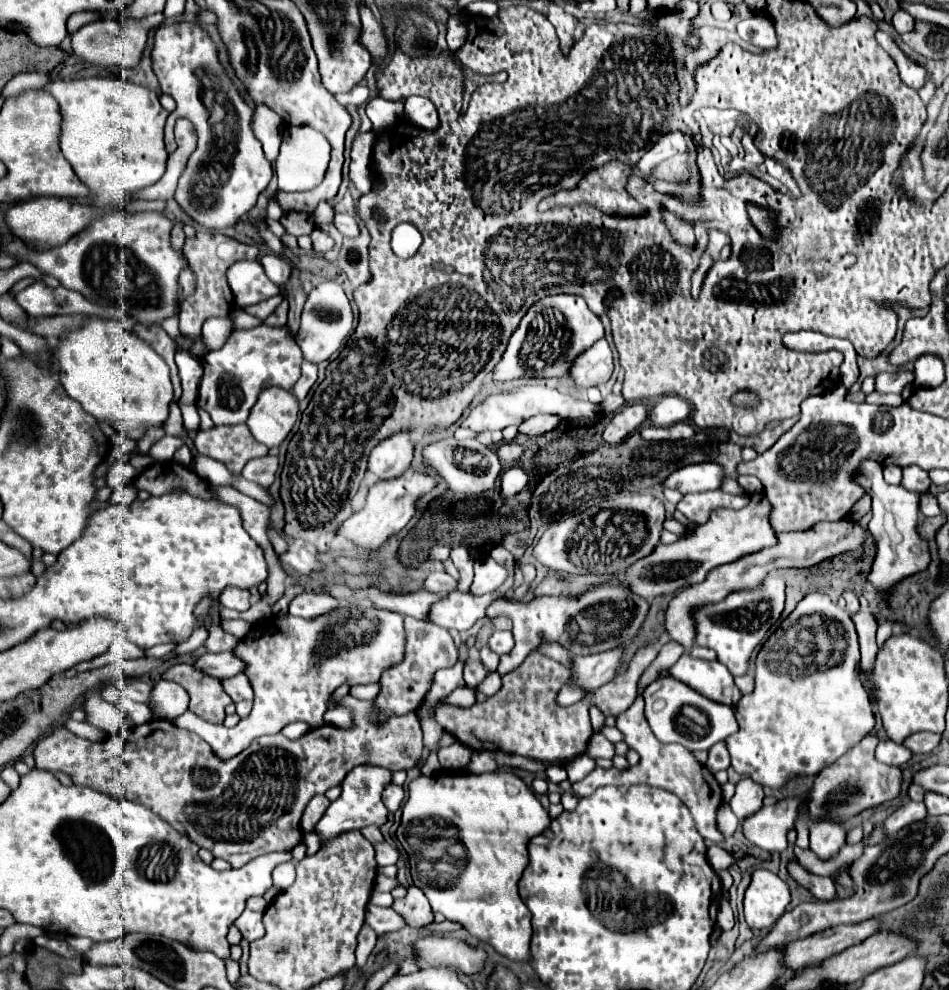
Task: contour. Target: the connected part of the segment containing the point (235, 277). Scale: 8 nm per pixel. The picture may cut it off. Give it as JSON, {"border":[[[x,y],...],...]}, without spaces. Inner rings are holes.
{"border":[[[258,259],[254,261],[236,261],[228,271],[228,285],[234,293],[234,301],[238,307],[256,305],[260,301],[266,301],[274,295],[280,295],[280,287],[272,283],[264,267]]]}

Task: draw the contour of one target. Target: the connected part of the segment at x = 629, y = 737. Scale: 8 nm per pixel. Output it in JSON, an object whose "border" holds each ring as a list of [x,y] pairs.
{"border":[[[640,693],[636,697],[636,701],[624,713],[620,713],[616,717],[616,727],[624,735],[624,741],[630,743],[630,747],[638,751],[638,755],[640,755],[638,765],[628,767],[624,771],[614,769],[614,767],[610,767],[610,769],[596,767],[590,775],[586,775],[582,781],[572,785],[574,793],[578,797],[588,797],[598,787],[604,787],[604,785],[626,785],[626,783],[644,783],[644,785],[650,785],[650,787],[668,789],[668,791],[672,791],[674,795],[678,795],[686,803],[686,807],[690,809],[694,821],[696,821],[696,829],[700,831],[700,835],[710,843],[722,843],[724,835],[722,835],[722,831],[718,829],[718,823],[716,823],[716,811],[722,805],[722,789],[720,789],[718,781],[694,757],[692,751],[688,751],[686,747],[680,747],[680,745],[664,745],[652,735],[646,719],[644,719],[644,697]]]}

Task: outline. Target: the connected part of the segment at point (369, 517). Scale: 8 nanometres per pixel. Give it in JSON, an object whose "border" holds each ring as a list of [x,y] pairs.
{"border":[[[410,467],[404,475],[400,477],[394,477],[394,479],[382,479],[382,481],[376,481],[372,487],[370,487],[370,493],[368,493],[368,499],[364,503],[364,507],[354,513],[338,531],[338,535],[344,535],[348,539],[352,539],[360,549],[366,549],[366,551],[378,551],[378,547],[388,539],[392,537],[394,533],[398,533],[410,519],[412,515],[416,513],[416,505],[418,501],[430,493],[434,487],[438,485],[436,477],[418,469],[418,467]]]}

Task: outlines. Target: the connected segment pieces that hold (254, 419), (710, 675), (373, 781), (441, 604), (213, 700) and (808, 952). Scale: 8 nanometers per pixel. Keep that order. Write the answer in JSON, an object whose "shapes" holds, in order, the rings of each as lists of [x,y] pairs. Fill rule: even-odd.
{"shapes":[[[[268,387],[260,393],[260,399],[252,407],[246,425],[250,427],[250,433],[258,443],[264,443],[268,449],[272,449],[272,447],[280,447],[280,443],[292,431],[296,419],[298,419],[298,401],[292,395],[292,391],[284,391],[280,387]]],[[[684,653],[678,663],[670,667],[670,675],[700,695],[728,707],[734,707],[742,697],[732,673],[718,661],[694,659],[690,653]]],[[[378,765],[354,767],[342,783],[342,795],[326,809],[324,817],[314,827],[314,833],[318,835],[320,843],[336,839],[346,831],[362,829],[366,825],[384,825],[388,821],[388,809],[384,807],[380,795],[388,783],[390,783],[390,771],[386,771],[384,767]]],[[[452,593],[446,599],[438,601],[430,609],[430,621],[446,627],[446,629],[470,629],[478,619],[486,617],[486,609],[498,601],[504,599],[504,593],[488,593],[488,595],[472,595],[466,593]]],[[[176,663],[162,675],[180,683],[190,693],[190,711],[210,723],[224,721],[224,707],[232,703],[226,695],[222,681],[200,671],[192,663]]],[[[866,919],[854,925],[830,927],[804,939],[792,941],[792,947],[788,947],[788,967],[802,969],[820,963],[852,945],[862,943],[876,931],[880,931],[880,923],[876,919]]]]}

